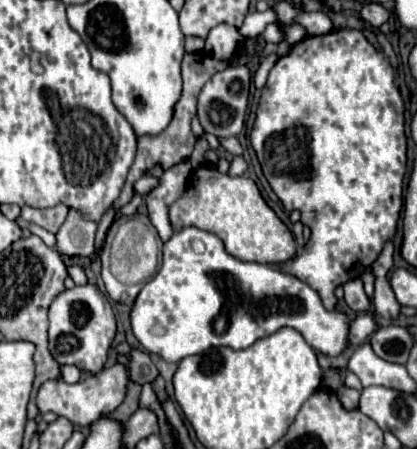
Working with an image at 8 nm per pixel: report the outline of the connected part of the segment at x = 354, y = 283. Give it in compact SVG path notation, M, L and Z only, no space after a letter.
M350 280L344 284L344 300L350 310L354 312L366 312L370 308L370 300L362 288L362 280Z

